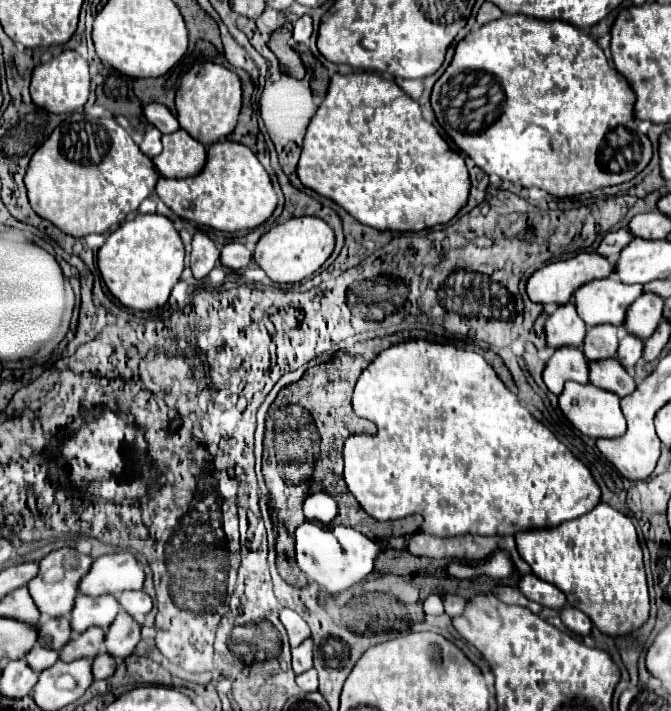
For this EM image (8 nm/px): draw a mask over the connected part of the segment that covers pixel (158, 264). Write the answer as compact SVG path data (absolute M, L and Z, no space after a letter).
M136 215L124 221L100 247L98 269L110 293L130 309L162 307L184 269L184 243L172 221L164 225L164 215Z

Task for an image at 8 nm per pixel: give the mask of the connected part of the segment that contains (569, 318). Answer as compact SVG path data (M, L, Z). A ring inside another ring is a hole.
M566 303L558 307L548 321L544 323L544 335L546 335L546 345L552 349L558 347L580 347L584 341L584 321L578 317L574 303Z

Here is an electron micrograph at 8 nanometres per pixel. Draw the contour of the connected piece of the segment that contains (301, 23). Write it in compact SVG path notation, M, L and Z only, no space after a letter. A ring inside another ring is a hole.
M302 15L296 23L294 23L294 41L298 43L306 43L312 35L314 27L312 27L312 17L310 15ZM302 39L302 41L300 41Z

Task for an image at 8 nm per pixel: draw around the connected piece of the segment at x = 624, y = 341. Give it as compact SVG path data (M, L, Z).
M626 335L620 339L620 347L618 347L618 361L622 363L622 367L628 373L634 373L634 365L636 361L642 357L642 341L636 339L634 335Z

